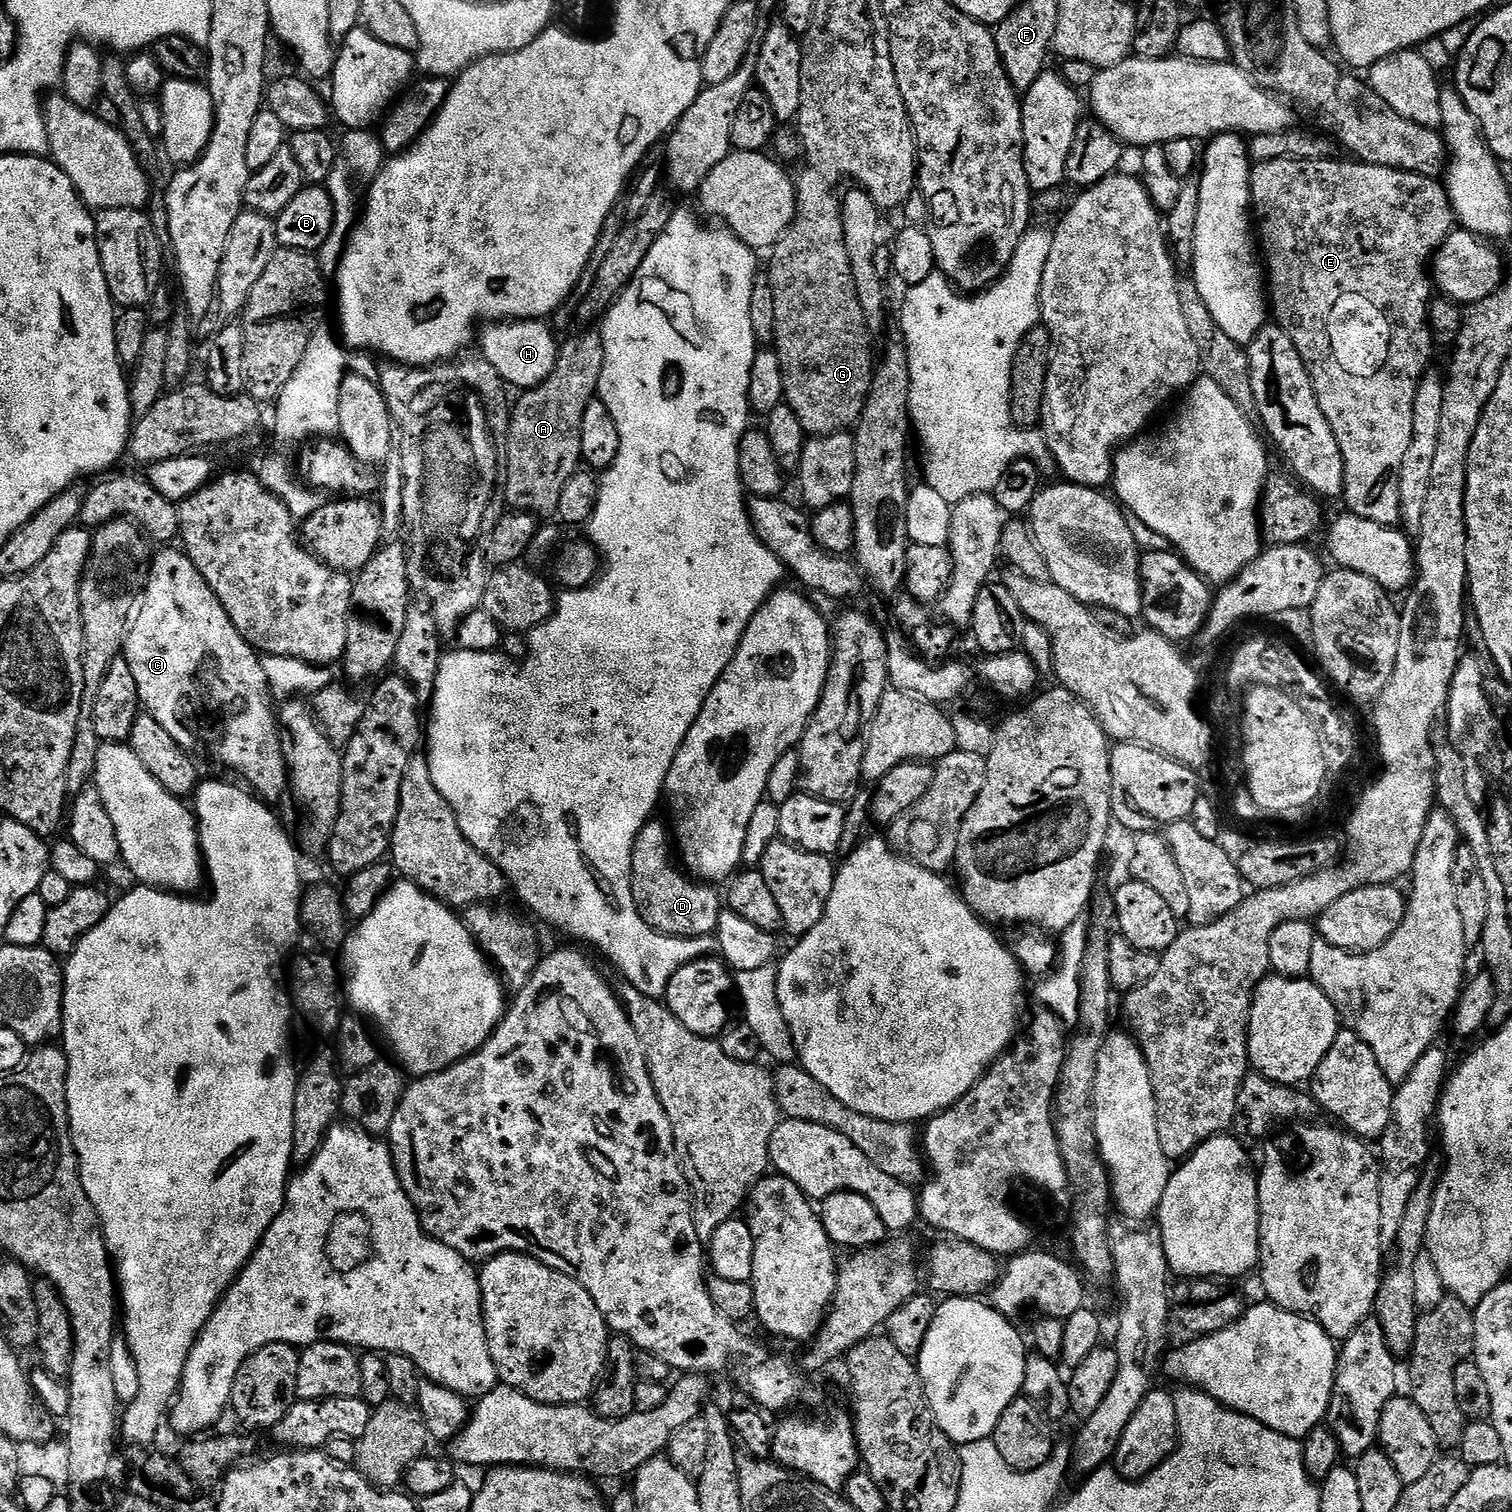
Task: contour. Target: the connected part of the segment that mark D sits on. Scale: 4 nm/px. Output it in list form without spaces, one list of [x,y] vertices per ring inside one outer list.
[[[659,818],[649,820],[647,824],[642,826],[642,830],[634,842],[634,850],[632,851],[632,897],[634,898],[634,906],[640,917],[648,923],[649,929],[653,933],[661,932],[664,938],[698,940],[711,937],[718,926],[718,918],[722,911],[721,893],[719,896],[712,889],[715,887],[711,883],[701,882],[689,875],[687,871],[682,870],[681,865],[674,859],[674,844],[670,839],[670,828],[667,823],[665,824]]]

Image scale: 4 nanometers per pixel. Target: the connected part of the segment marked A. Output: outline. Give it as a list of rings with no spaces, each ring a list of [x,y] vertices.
[[[599,331],[580,332],[577,336],[572,336],[568,341],[559,345],[556,353],[556,365],[550,375],[544,379],[541,384],[534,389],[525,391],[524,396],[520,401],[515,401],[514,407],[510,412],[510,419],[508,421],[508,435],[506,437],[506,463],[502,468],[502,500],[508,503],[509,509],[517,512],[531,512],[537,518],[543,518],[557,511],[559,506],[559,499],[562,495],[562,490],[565,489],[566,484],[570,482],[570,478],[581,467],[582,461],[580,459],[580,451],[582,450],[582,414],[586,414],[586,406],[590,406],[590,402],[597,395],[600,386],[600,375],[602,374],[602,366],[604,365],[604,343],[600,337]]]

